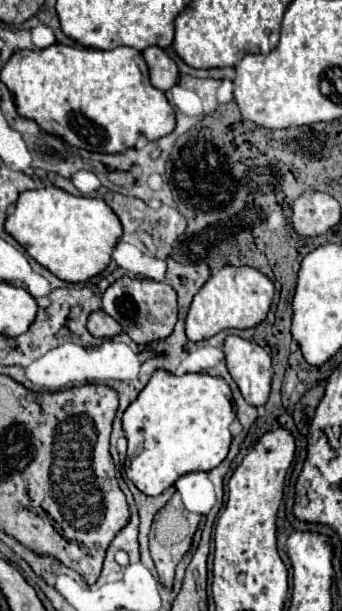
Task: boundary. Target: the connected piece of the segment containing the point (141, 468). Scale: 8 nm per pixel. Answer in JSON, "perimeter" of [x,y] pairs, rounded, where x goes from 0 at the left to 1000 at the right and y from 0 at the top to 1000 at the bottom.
{"perimeter":[[[459,606],[360,678],[360,704],[377,720],[365,776],[418,809],[465,812],[535,776],[576,769],[611,773],[670,740],[670,694],[681,687],[675,635],[652,619],[594,609],[500,615]]]}

